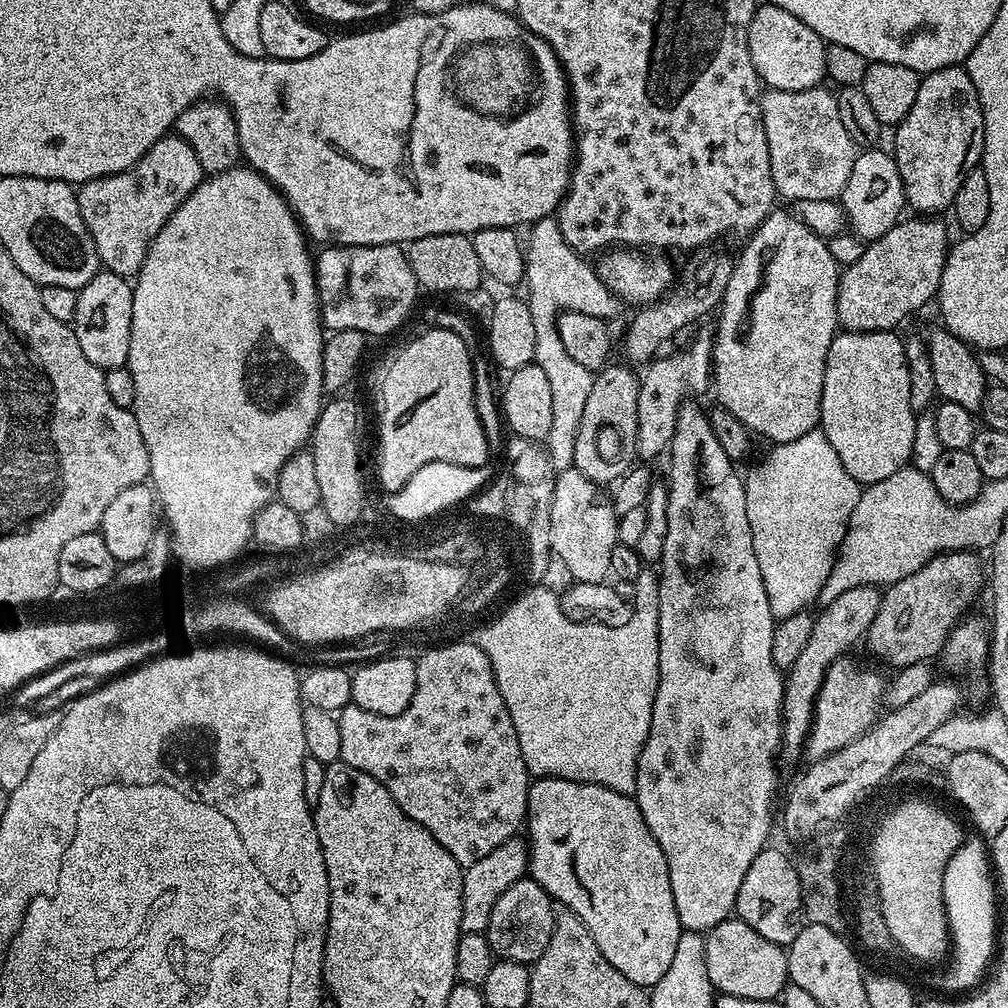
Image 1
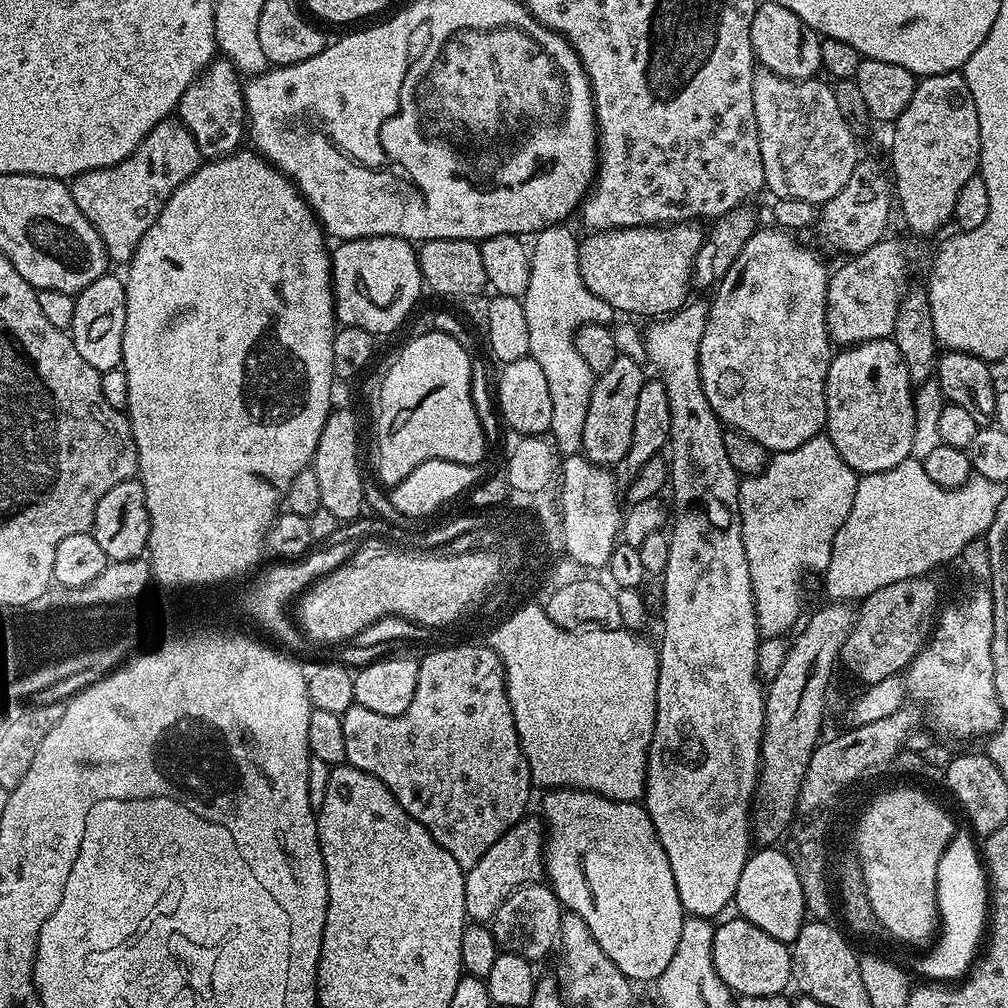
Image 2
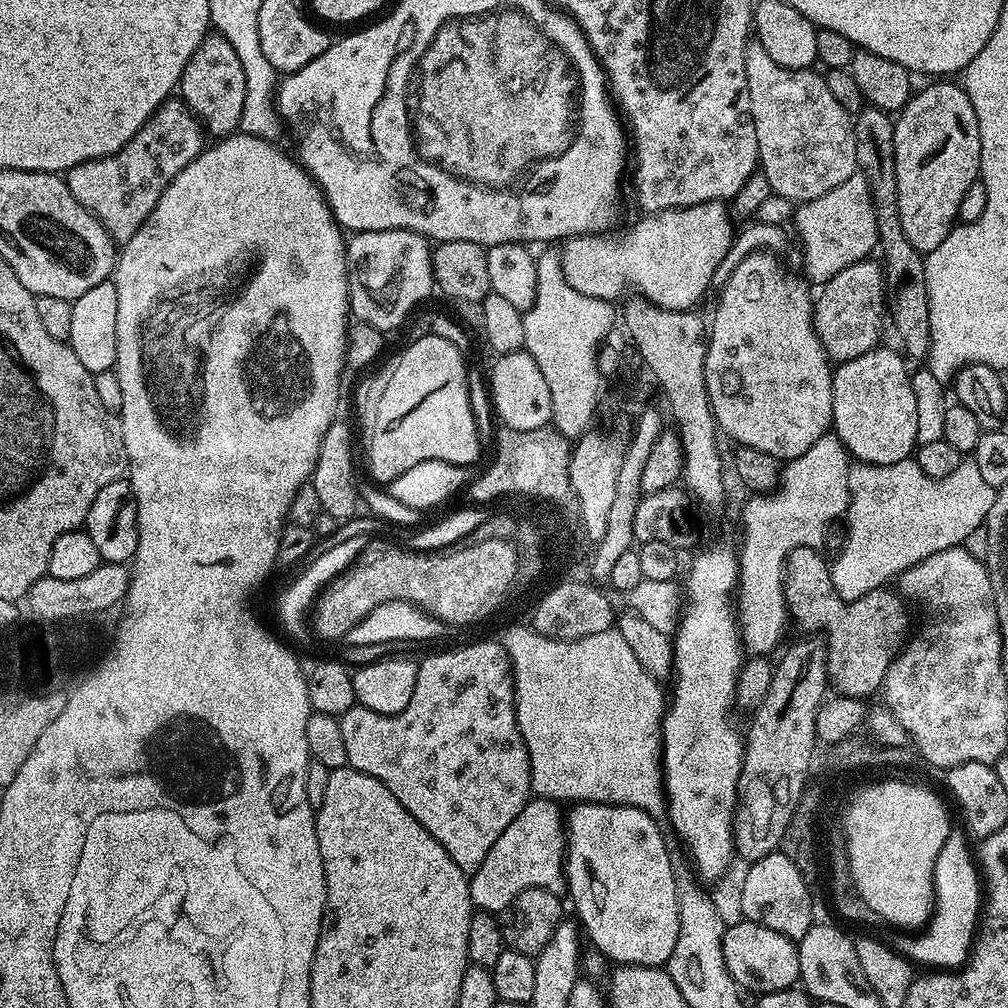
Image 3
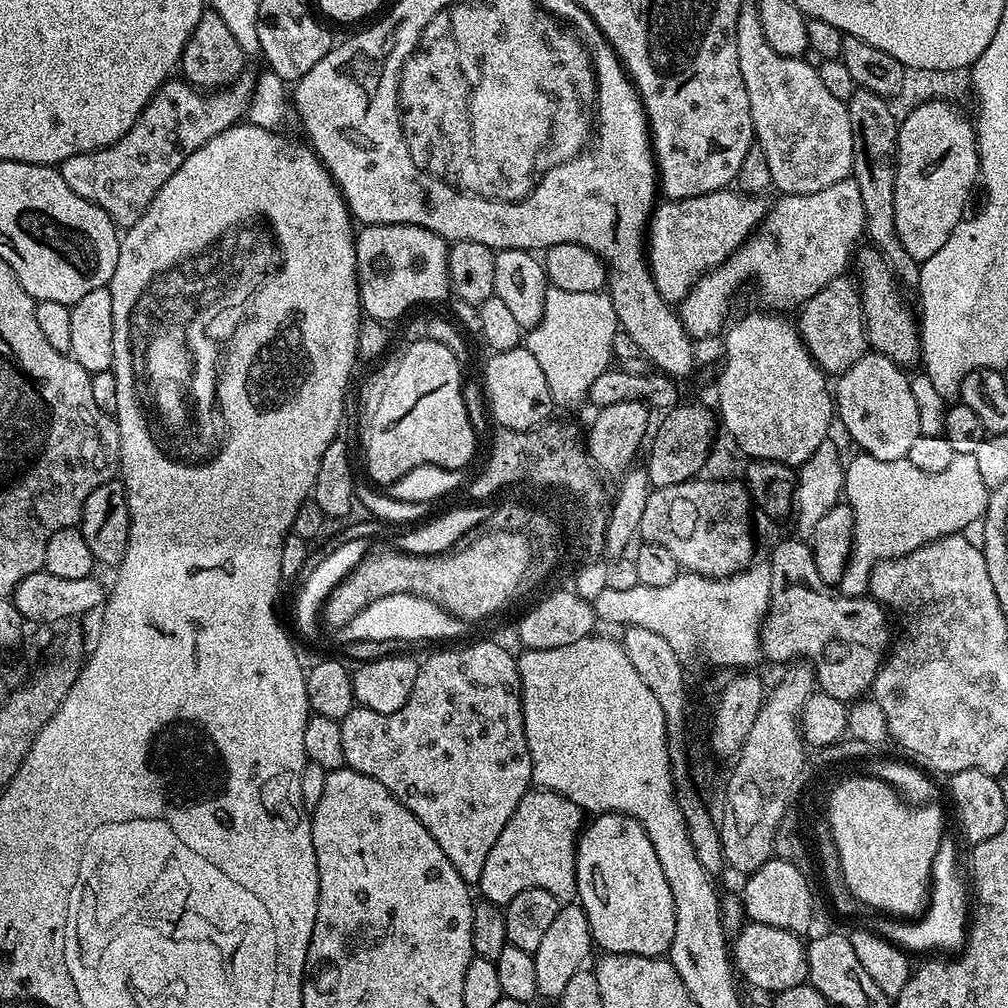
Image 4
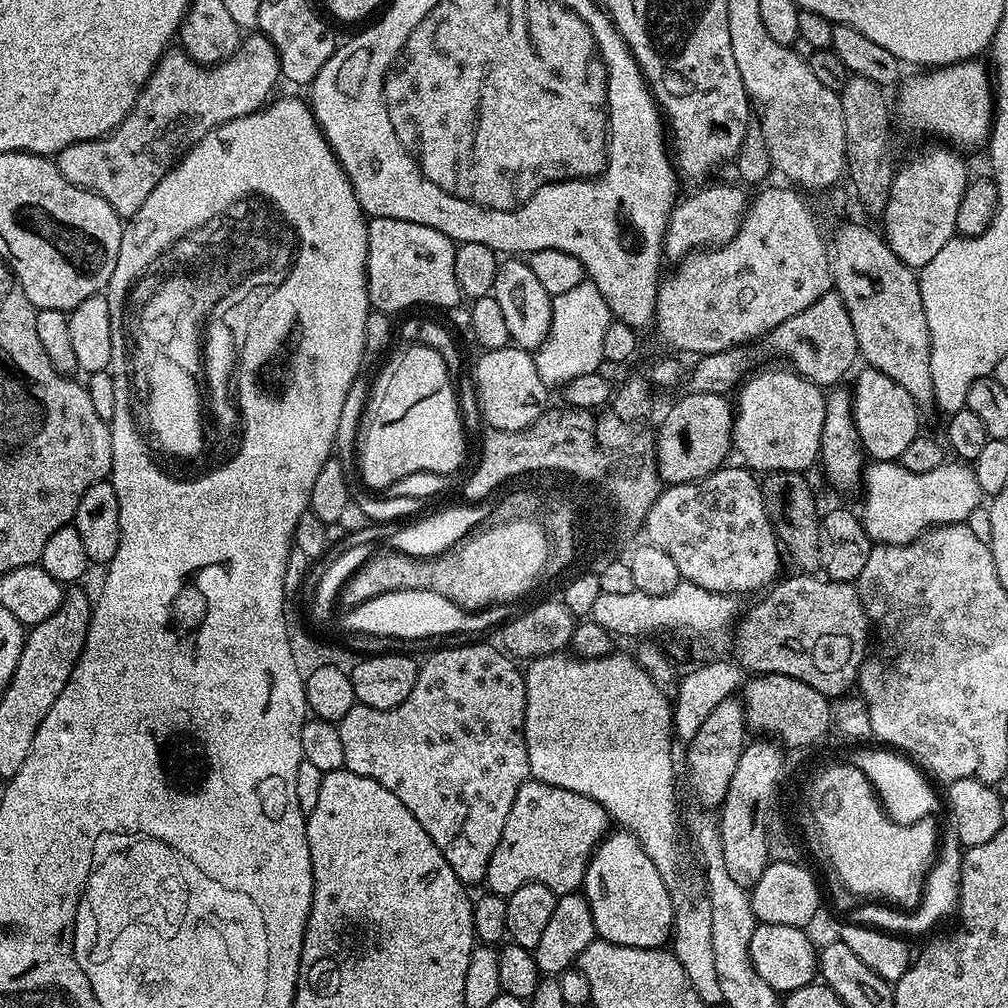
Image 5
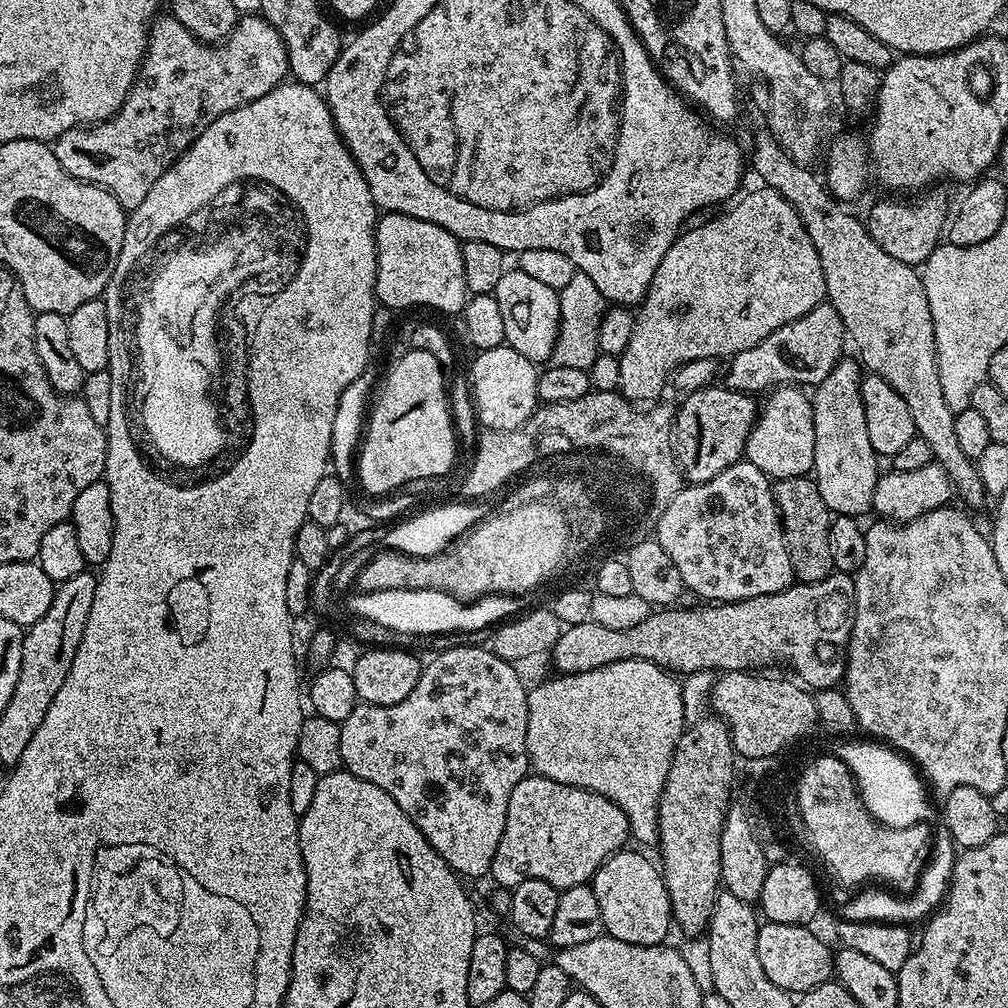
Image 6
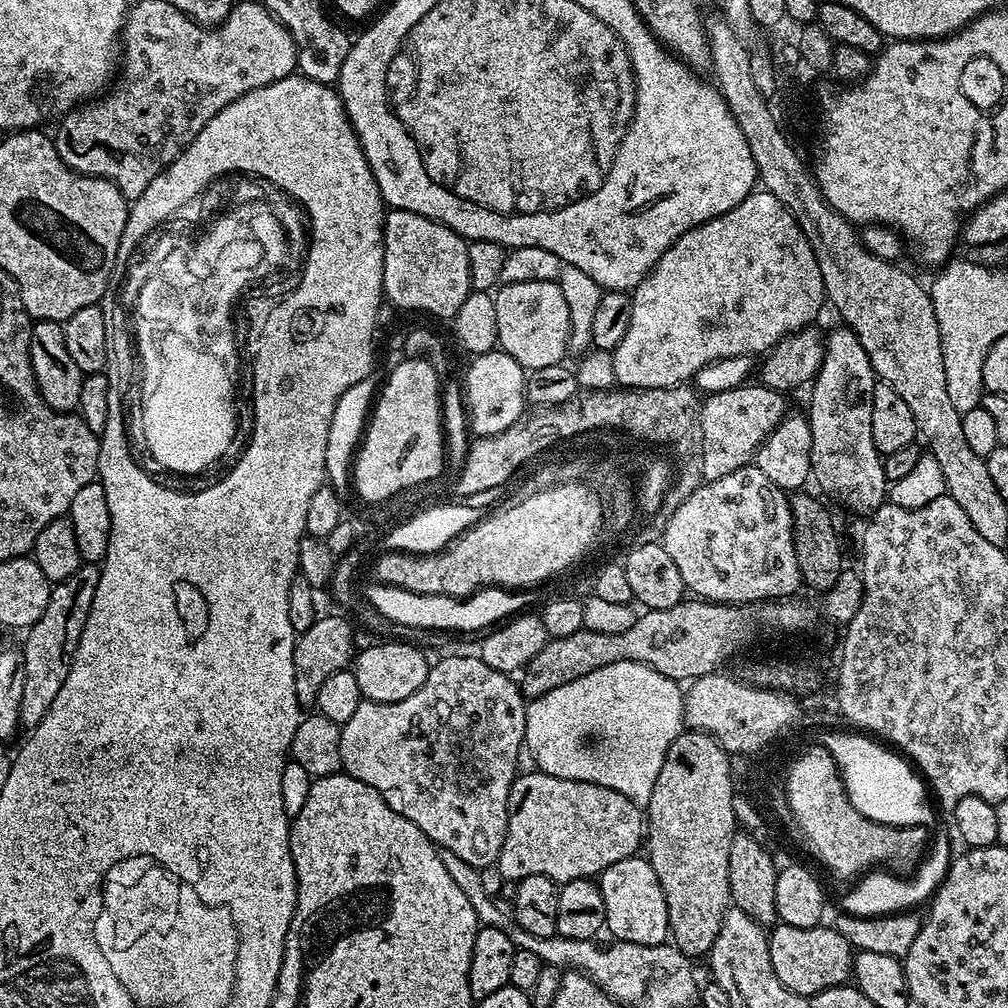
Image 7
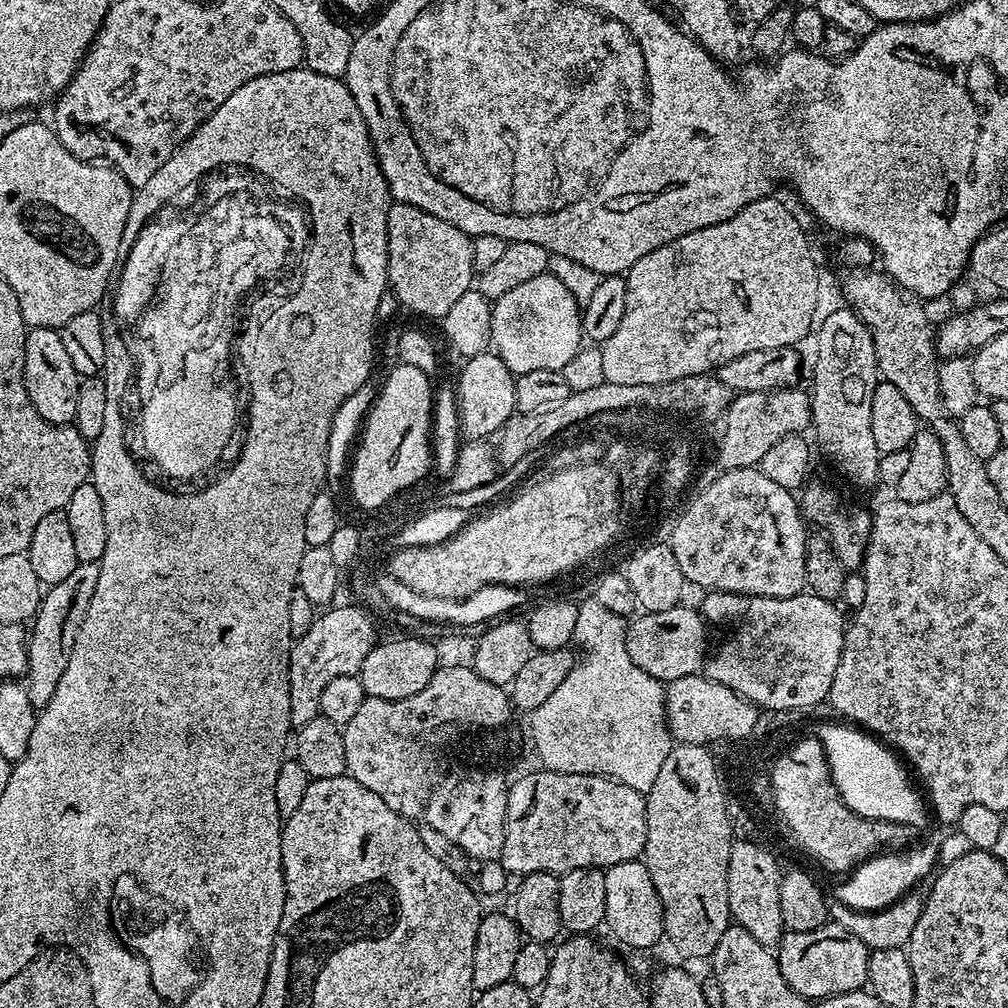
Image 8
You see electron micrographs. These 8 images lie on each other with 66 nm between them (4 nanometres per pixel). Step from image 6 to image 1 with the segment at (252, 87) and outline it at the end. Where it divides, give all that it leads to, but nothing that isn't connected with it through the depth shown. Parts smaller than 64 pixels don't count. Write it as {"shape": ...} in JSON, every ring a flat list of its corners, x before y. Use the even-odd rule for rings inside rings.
{"shape":[[175,134,163,136,133,168,79,185,76,197,82,222,94,238,101,265,125,278,135,277,162,226,182,206,184,199,206,179,198,154]]}

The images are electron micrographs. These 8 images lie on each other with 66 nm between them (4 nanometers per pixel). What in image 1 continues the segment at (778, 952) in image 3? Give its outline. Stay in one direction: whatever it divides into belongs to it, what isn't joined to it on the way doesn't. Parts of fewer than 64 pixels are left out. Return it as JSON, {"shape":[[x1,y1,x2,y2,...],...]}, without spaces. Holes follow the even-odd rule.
{"shape":[[738,918,718,922,704,936,706,946,706,974,713,989,720,994,734,994,738,998,777,999,788,979,788,953,770,938,762,938,758,930,746,926]]}

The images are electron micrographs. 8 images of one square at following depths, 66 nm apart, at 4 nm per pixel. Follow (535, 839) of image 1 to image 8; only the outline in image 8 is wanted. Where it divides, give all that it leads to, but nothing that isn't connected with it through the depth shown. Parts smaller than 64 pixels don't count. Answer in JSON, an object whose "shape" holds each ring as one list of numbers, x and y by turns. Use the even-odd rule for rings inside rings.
{"shape":[[643,859,618,862,606,869,606,908,603,923,629,950,651,950,664,940,664,911]]}

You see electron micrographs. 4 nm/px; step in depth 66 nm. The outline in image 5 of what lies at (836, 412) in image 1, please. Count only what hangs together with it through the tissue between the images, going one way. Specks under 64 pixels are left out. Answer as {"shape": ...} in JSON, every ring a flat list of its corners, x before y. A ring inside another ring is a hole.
{"shape":[[861,367,855,376,856,385,850,388,852,413,865,453,873,461,899,461,902,450,906,450,908,443,914,442,914,438,921,435,921,409,914,398,910,398,910,394,906,394,906,390,894,382,894,378,888,378,877,368]]}

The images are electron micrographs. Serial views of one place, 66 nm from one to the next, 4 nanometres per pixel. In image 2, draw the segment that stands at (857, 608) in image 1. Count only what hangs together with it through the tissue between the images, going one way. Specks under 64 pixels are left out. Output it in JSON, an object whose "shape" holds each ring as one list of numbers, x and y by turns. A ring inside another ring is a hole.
{"shape":[[828,602,825,605,825,608,818,609,809,620,807,617,803,621,802,627,795,633,796,641,793,639,788,647,782,670,778,670,778,674,766,688,768,719,764,722,762,775,754,797,754,840,760,846,775,845,776,839,780,835,781,839,789,831,797,815,802,778,806,774,806,766,810,766,810,758,817,744,822,740,820,731,824,728,824,703,828,700,828,683,832,680,832,671,835,670,836,664,838,668,838,661,846,646,846,638,856,622,857,609,851,603]]}

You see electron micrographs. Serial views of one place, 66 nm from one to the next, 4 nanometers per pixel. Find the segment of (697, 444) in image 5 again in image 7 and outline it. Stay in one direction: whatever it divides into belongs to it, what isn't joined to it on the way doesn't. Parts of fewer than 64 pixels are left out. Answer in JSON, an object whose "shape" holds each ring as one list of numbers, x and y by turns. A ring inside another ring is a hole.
{"shape":[[759,382,743,384,734,390,709,393,703,399,699,426,702,430,704,474,707,481,745,468,755,459,762,441,787,415,786,400,785,393,774,391]]}

